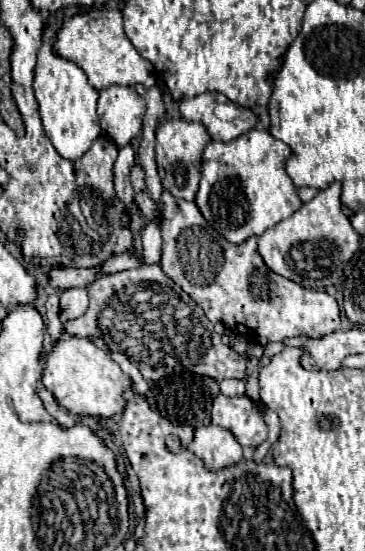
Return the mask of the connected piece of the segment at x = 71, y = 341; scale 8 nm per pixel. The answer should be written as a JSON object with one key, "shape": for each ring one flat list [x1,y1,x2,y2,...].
{"shape":[[62,337,50,355,46,357,46,367,42,383,48,391,54,393,60,407,72,415,90,415,100,419,110,419,124,411,124,389,132,387,130,377,120,369,112,357,98,349,90,339,80,337]]}

